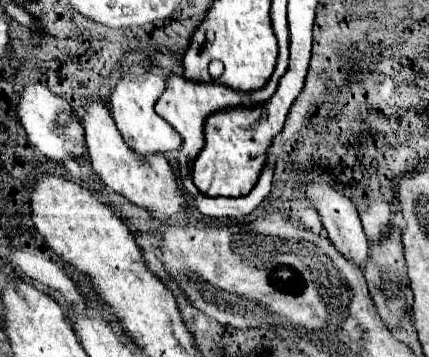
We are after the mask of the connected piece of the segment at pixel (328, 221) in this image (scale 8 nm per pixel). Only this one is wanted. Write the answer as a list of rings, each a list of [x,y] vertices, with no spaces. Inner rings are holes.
[[[310,183],[306,187],[306,193],[308,193],[308,199],[316,205],[316,211],[320,213],[322,221],[324,221],[324,227],[328,231],[328,237],[332,241],[332,245],[348,259],[352,261],[356,267],[366,267],[366,259],[368,259],[368,237],[362,229],[362,223],[360,223],[360,217],[358,217],[358,211],[356,207],[352,205],[352,201],[348,197],[344,197],[342,193],[338,193],[336,189],[332,189],[328,183]]]

